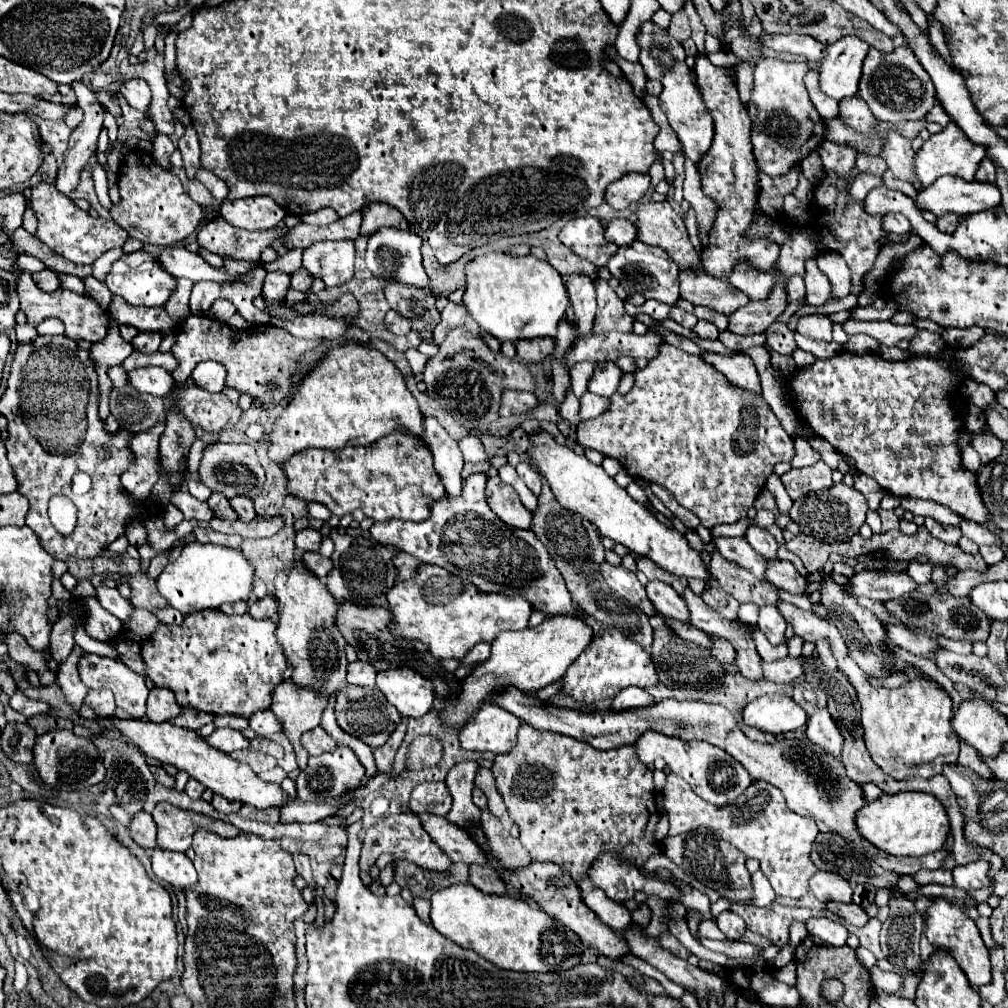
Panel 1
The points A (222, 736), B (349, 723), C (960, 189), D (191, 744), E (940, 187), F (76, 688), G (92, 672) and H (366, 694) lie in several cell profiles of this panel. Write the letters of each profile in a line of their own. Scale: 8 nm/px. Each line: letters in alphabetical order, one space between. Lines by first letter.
A
B H
C E
D
F
G

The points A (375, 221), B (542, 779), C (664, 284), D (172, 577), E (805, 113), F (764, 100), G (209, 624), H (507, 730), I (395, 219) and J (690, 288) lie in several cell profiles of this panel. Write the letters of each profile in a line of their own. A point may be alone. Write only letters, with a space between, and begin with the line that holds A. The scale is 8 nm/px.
A I
B
C
D
E F
G
H
J

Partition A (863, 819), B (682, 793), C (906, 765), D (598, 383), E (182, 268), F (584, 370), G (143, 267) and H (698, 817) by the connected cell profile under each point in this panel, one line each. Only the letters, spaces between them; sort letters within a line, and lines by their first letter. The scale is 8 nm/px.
A
B H
C
D
E
F
G

